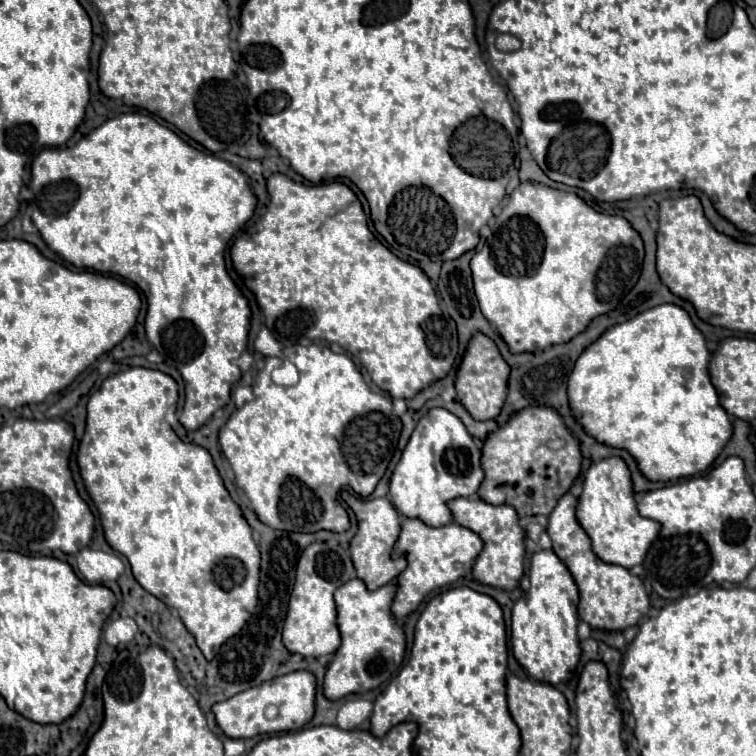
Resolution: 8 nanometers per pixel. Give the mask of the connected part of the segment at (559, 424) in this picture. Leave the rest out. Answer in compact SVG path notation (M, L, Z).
M531 406L523 408L521 412L513 414L507 424L503 424L497 432L489 434L483 446L483 470L485 480L479 488L479 496L487 500L489 504L511 504L519 516L539 516L549 514L557 500L571 488L573 480L577 478L581 470L581 448L579 440L571 434L571 430L565 426L561 414L551 406Z

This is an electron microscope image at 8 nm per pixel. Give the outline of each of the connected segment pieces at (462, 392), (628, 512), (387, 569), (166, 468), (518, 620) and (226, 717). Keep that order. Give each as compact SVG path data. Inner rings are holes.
M475 334L469 340L467 352L463 356L463 362L459 366L457 372L457 380L455 380L455 388L457 388L457 400L467 408L467 412L475 418L475 420L491 420L497 418L503 402L507 398L507 378L509 378L509 364L503 360L497 344L487 338L485 334Z
M611 456L603 458L585 474L583 492L577 504L577 520L593 540L593 552L609 564L619 564L623 568L633 568L645 560L645 554L653 540L659 536L661 524L643 518L637 510L631 472L623 458Z
M343 490L341 498L349 504L349 508L357 514L357 520L359 520L359 532L351 540L351 558L355 560L357 576L367 584L369 590L381 588L381 586L389 584L391 580L395 580L407 566L405 556L391 558L393 550L395 550L395 542L397 542L399 532L401 532L401 514L393 506L393 502L385 496L361 500L361 498L353 496L351 492Z
M129 368L125 372L119 372L115 376L109 376L107 380L103 380L101 388L89 398L87 402L87 428L85 428L85 436L79 444L79 452L77 452L77 464L79 464L79 470L81 470L81 478L85 480L85 488L89 492L89 496L93 498L97 510L99 510L99 516L101 516L101 524L103 524L103 530L105 530L105 538L107 542L117 550L121 552L123 556L127 556L131 568L133 568L133 576L137 578L137 582L147 590L151 592L153 596L157 596L159 600L163 600L167 606L173 606L183 624L187 626L189 632L195 634L197 638L197 646L201 648L201 652L205 654L207 660L211 660L217 650L223 646L225 640L229 640L231 636L235 636L243 626L245 622L251 618L251 614L255 612L257 604L259 604L259 596L257 596L257 590L259 590L259 570L261 570L261 554L259 554L259 548L251 536L251 526L247 524L241 508L233 502L233 498L229 496L215 464L213 464L213 458L211 454L203 448L203 446L197 446L197 444L189 444L189 442L183 442L171 428L169 424L169 418L175 416L177 412L177 400L179 400L179 388L177 388L177 382L159 372L159 370L151 370L151 368Z
M541 550L533 554L529 578L531 588L513 606L513 622L511 622L513 656L529 672L531 678L557 686L573 676L581 656L577 636L579 592L567 566L551 550Z
M295 670L291 674L273 678L255 688L239 692L229 700L217 702L213 706L213 712L219 728L229 738L251 738L269 732L291 732L311 722L315 714L315 692L315 674L311 674L309 670Z

